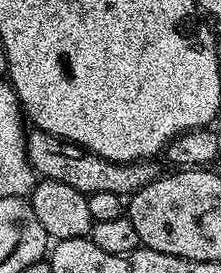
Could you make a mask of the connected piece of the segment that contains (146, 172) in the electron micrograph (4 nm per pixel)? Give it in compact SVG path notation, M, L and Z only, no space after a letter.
M33 128L27 134L26 140L28 158L41 178L66 183L85 195L94 191L114 191L121 195L131 195L149 185L158 176L158 170L152 166L155 164L151 160L111 161L102 159L97 153L90 153L81 145L75 145L72 141L55 137L38 128Z

